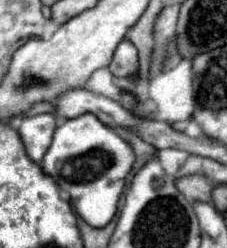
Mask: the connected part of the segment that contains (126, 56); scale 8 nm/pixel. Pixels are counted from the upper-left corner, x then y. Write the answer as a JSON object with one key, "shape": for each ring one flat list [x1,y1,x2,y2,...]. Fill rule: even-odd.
{"shape":[[122,42,118,48,116,48,116,54,114,54,114,60,112,64,108,66,110,72,114,76,130,76,130,74,136,74,138,70,138,56,136,56,136,46,132,46,132,42]]}

